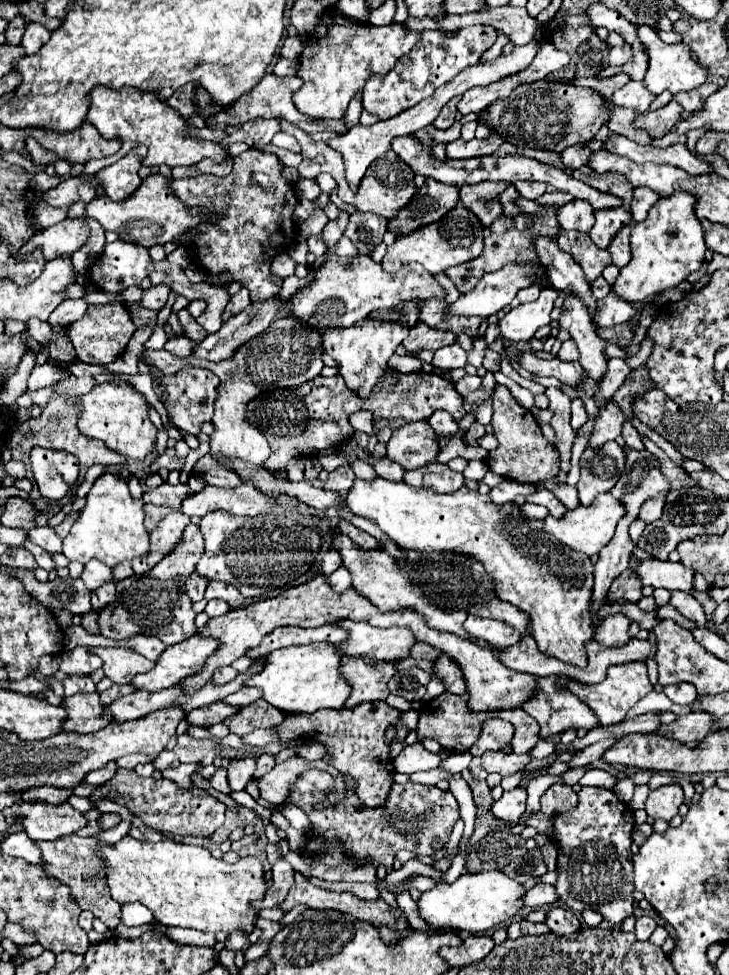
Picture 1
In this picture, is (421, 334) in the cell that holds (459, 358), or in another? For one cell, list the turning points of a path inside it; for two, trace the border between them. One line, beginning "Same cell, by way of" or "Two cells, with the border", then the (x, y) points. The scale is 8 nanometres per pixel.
Two cells, with the border (435, 352), (438, 349), (441, 349), (442, 347), (457, 343)

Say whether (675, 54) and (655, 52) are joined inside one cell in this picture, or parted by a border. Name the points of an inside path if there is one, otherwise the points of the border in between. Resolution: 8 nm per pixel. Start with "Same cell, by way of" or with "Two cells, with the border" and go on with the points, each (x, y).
Same cell, by way of (665, 55)

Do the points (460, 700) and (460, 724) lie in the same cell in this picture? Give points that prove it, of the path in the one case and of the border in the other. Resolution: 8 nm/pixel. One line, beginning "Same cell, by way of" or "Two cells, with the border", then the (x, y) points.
Same cell, by way of (461, 712)

